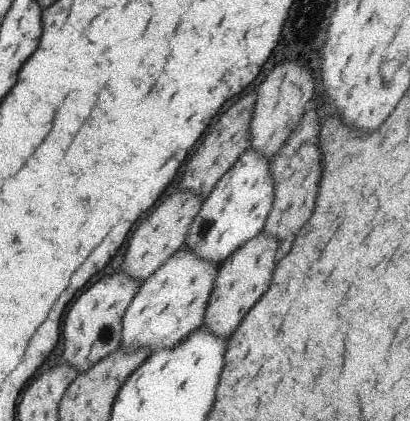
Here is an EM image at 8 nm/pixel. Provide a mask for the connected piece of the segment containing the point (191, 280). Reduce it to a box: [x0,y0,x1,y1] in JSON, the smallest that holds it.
[119,244,218,352]

